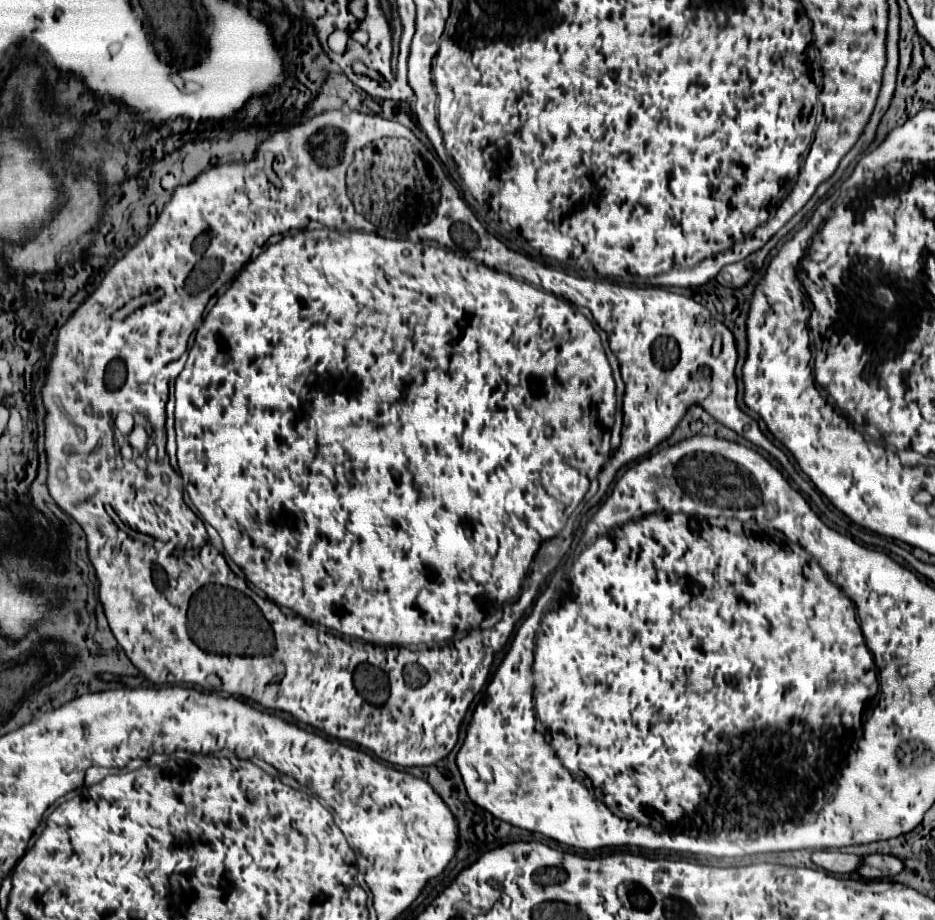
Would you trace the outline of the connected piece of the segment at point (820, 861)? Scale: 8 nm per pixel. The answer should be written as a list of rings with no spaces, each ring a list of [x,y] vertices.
[[[814,850],[810,858],[816,866],[828,872],[836,872],[836,874],[852,874],[860,866],[860,856],[842,854],[834,850]]]

